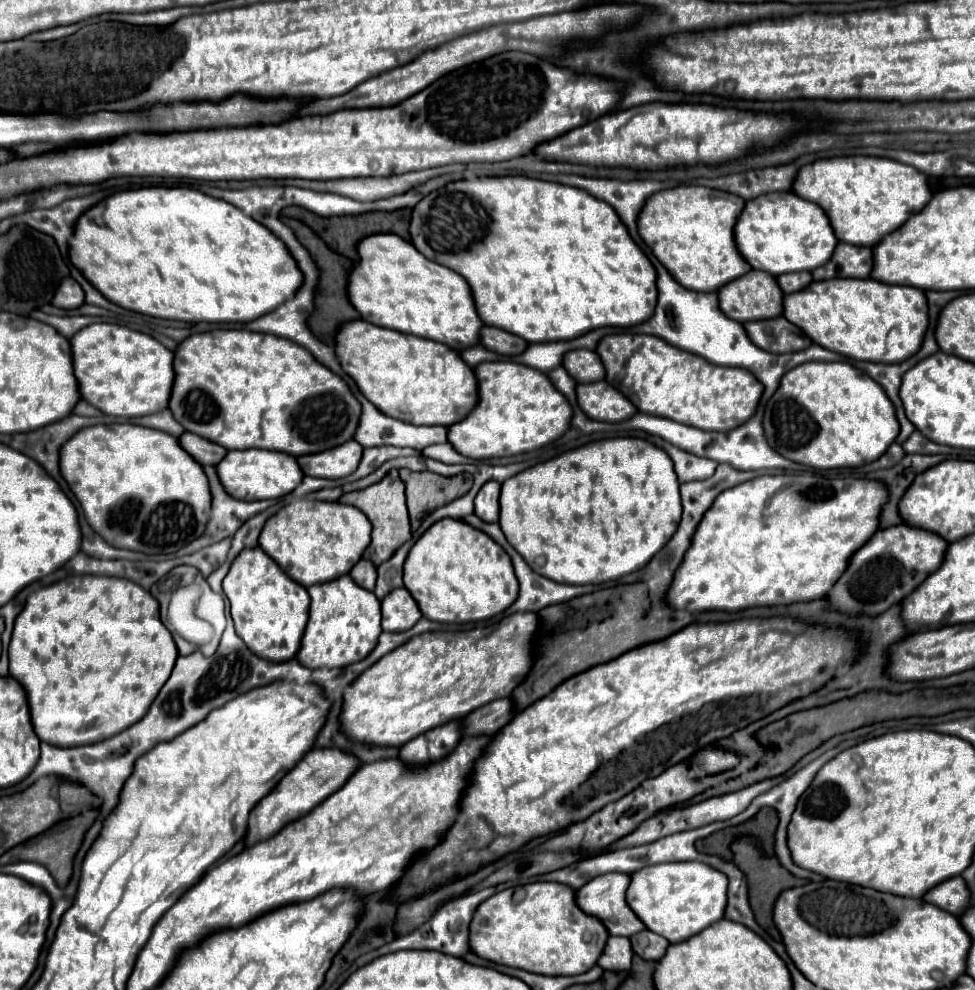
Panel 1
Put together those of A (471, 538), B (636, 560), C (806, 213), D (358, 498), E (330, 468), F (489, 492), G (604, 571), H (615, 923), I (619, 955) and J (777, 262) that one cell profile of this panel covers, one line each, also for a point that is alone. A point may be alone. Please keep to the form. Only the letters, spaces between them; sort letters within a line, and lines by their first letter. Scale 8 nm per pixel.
A
B G
C J
D
E
F
H
I

